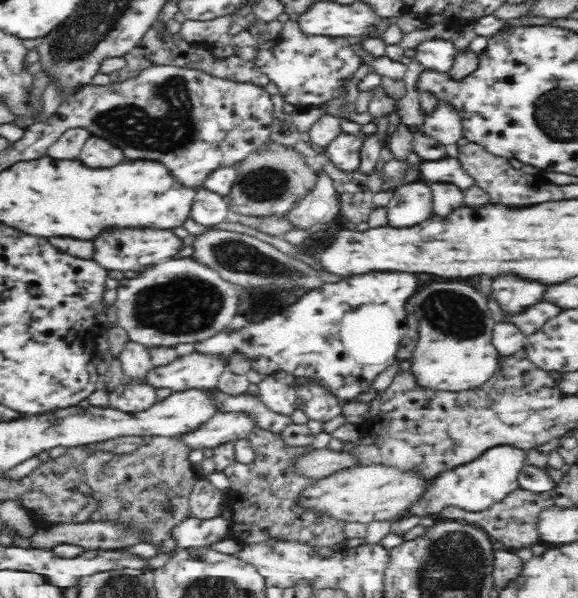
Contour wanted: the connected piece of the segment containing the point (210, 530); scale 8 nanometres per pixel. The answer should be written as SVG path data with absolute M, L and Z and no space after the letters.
M187 514L183 520L170 528L168 538L177 548L207 547L209 543L227 538L228 524L229 520L223 518L223 515L201 518L195 514Z

